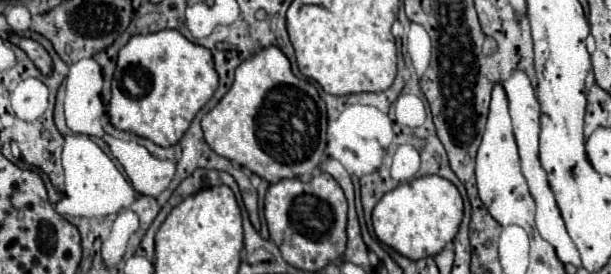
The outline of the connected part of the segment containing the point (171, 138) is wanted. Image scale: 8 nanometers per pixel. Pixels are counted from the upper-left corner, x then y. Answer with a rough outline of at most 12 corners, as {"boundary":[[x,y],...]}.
{"boundary":[[174,29],[118,53],[108,117],[160,147],[216,87],[206,47]]}

